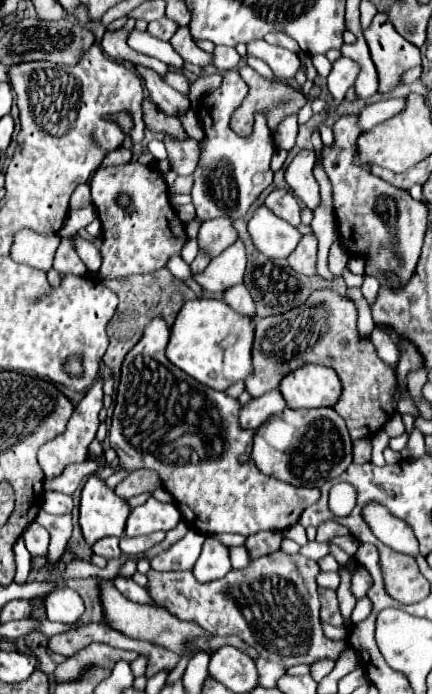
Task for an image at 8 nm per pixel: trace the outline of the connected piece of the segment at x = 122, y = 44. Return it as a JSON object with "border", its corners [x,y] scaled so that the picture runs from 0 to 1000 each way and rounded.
{"border":[[[296,29],[282,40],[273,40],[264,46],[250,43],[236,55],[241,75],[264,86],[287,86],[287,89],[301,89],[310,95],[338,95],[338,98],[361,101],[366,107],[384,104],[384,95],[375,89],[366,89],[361,84],[347,84],[347,81],[319,78],[315,72],[301,72],[301,66],[292,63],[292,49],[301,49],[301,40],[310,43],[310,29]]]}

